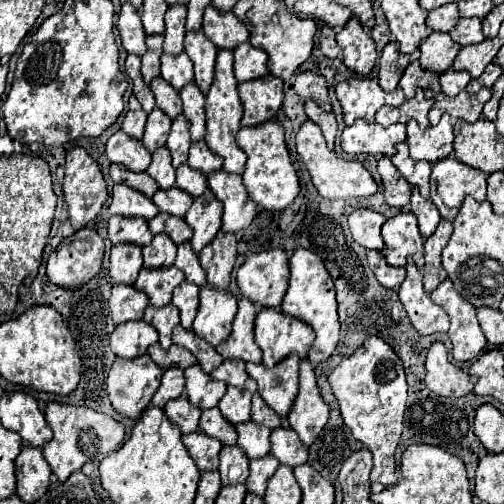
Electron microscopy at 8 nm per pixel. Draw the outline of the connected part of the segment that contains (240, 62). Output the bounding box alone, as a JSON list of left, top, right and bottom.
[234,41,268,81]

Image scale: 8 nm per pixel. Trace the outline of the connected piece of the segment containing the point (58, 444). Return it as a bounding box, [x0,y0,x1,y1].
[42,401,124,481]

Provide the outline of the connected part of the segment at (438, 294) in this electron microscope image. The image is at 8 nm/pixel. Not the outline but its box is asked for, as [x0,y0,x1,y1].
[430,279,486,361]

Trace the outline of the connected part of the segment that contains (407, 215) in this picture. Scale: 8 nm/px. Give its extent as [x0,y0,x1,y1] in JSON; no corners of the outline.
[382,211,422,265]

